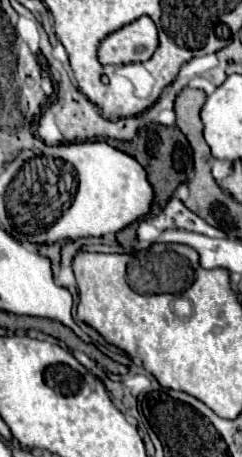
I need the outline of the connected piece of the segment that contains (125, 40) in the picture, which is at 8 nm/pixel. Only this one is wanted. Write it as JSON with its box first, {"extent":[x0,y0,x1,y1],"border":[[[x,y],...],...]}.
{"extent":[97,16,157,66],"border":[[[142,16],[101,40],[97,48],[97,58],[105,66],[145,62],[151,58],[157,46],[156,25],[148,16]]]}

